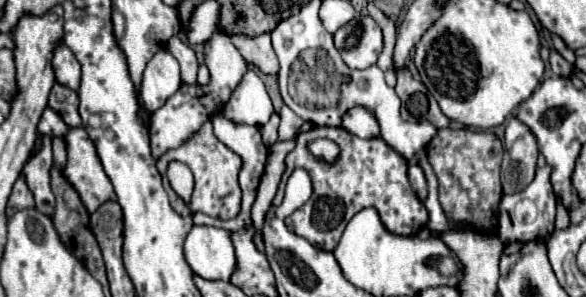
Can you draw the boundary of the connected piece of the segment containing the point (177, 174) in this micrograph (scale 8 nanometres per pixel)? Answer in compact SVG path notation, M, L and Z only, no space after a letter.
M172 161L172 163L168 165L166 177L168 177L172 189L174 189L186 203L190 203L190 197L192 197L192 191L194 191L194 175L192 175L192 171L190 171L184 163Z

